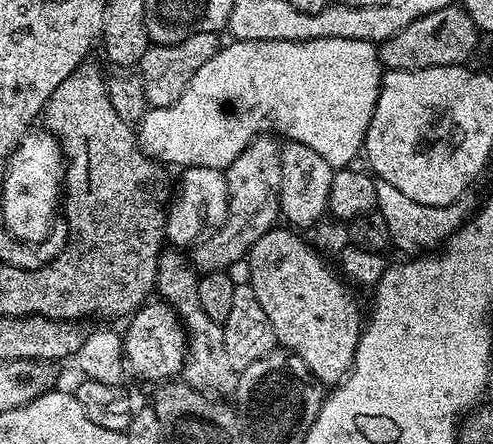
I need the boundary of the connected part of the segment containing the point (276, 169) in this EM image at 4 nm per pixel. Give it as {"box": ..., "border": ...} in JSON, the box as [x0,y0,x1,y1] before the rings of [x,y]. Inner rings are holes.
{"box":[190,136,282,272],"border":[[[261,136],[253,138],[251,144],[241,152],[238,160],[234,160],[226,171],[228,180],[228,214],[223,222],[211,231],[203,240],[197,241],[191,247],[190,262],[197,271],[207,272],[209,270],[227,271],[228,266],[235,262],[243,263],[247,259],[248,251],[253,244],[268,230],[277,225],[280,213],[280,189],[282,188],[282,164],[280,163],[281,143],[272,136]]]}

